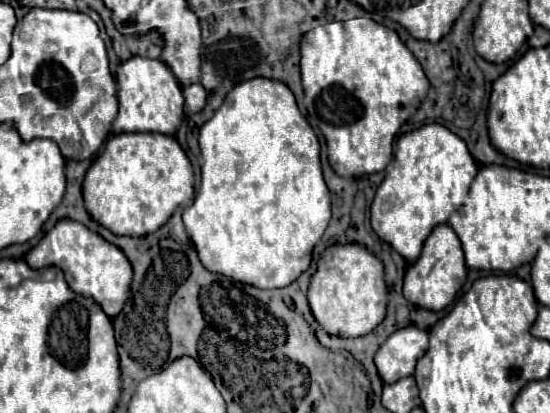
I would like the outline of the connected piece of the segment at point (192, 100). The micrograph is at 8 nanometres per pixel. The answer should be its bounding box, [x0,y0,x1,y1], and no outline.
[182,83,206,113]

